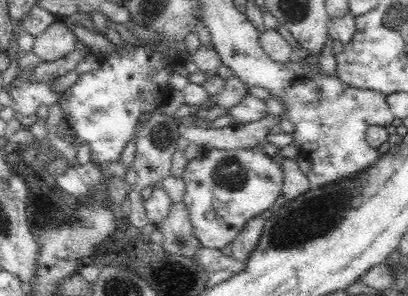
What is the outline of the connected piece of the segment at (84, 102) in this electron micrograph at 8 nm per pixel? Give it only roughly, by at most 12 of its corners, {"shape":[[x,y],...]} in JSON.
{"shape":[[119,49],[59,105],[106,176],[142,114],[165,105],[172,69]]}

